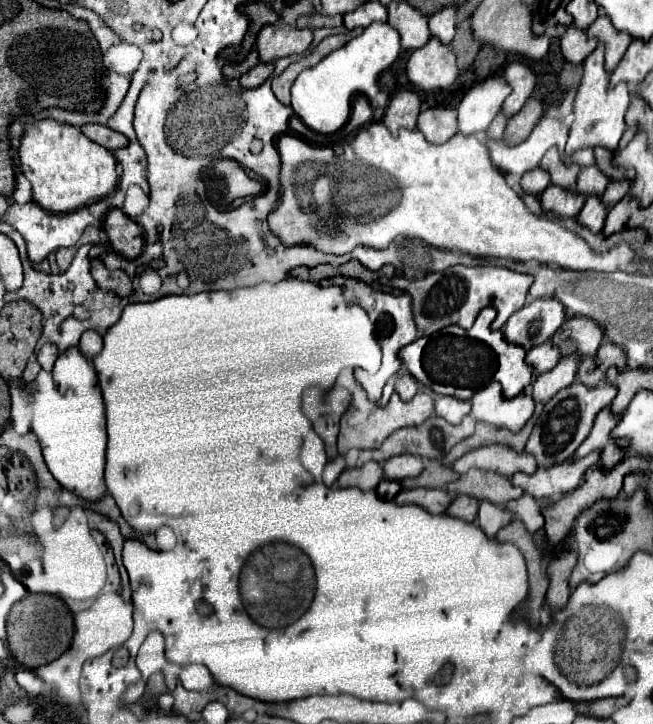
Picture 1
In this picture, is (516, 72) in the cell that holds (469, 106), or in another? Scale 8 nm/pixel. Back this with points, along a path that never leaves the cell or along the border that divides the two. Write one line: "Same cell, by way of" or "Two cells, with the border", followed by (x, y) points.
Two cells, with the border (501, 75), (505, 79), (505, 82), (510, 86), (510, 94), (509, 96), (507, 96), (507, 98), (505, 98), (501, 111)

